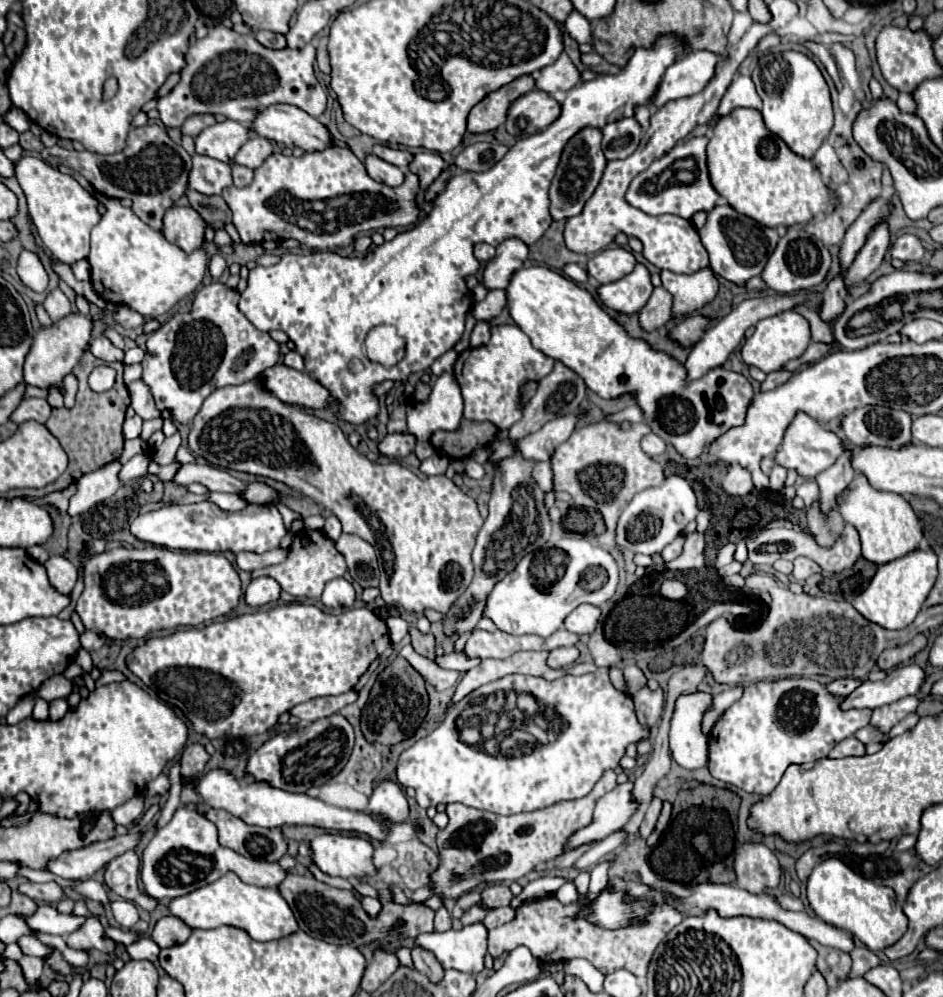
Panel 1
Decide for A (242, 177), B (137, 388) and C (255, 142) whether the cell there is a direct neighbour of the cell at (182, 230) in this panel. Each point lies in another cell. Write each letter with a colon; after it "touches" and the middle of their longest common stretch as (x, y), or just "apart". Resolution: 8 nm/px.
A: apart
B: apart
C: apart

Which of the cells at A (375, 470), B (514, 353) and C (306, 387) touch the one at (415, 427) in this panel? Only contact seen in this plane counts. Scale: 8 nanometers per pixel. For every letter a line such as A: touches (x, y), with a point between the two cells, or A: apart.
A: apart
B: touches (460, 392)
C: apart

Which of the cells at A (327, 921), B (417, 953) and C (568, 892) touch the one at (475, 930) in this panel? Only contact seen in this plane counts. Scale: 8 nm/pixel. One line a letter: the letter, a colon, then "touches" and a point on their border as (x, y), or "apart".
A: touches (424, 932)
B: touches (431, 953)
C: apart

